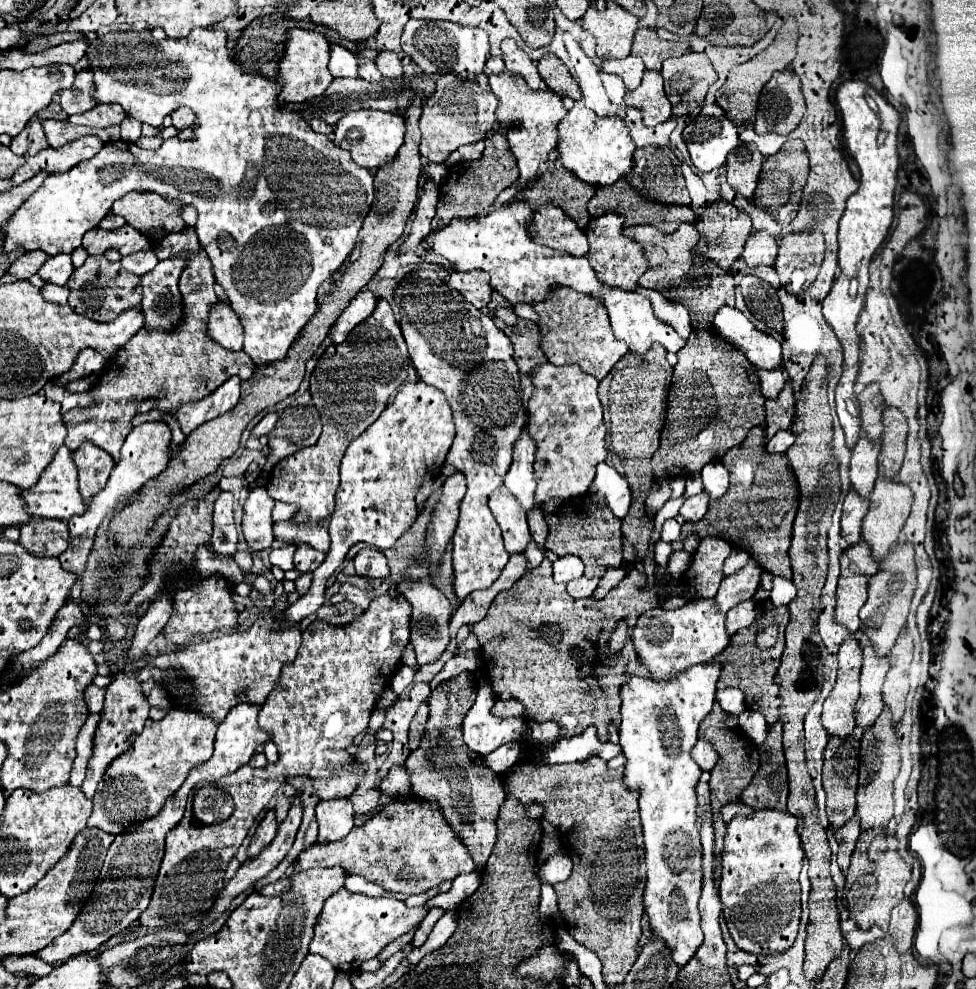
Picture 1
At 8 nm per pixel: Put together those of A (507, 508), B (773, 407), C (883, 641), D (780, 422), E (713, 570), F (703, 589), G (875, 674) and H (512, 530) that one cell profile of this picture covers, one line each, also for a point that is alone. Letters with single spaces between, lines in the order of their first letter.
A H
B D
C
E F
G

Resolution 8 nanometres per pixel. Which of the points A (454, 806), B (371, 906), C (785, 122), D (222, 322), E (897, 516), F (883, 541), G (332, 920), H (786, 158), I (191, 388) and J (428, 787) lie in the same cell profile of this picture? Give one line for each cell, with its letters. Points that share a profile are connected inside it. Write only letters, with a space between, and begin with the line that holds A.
A J
B G
C
D
E F
H
I

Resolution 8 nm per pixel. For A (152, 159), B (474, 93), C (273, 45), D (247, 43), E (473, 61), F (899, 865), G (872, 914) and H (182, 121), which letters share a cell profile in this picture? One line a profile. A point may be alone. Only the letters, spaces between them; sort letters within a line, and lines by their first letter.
A
B
C D
E
F G
H

